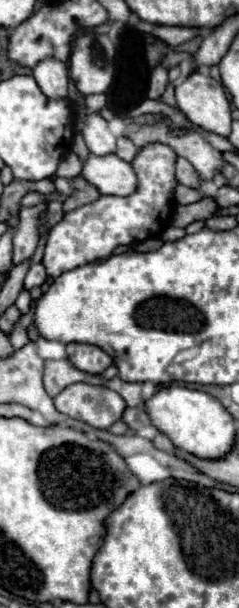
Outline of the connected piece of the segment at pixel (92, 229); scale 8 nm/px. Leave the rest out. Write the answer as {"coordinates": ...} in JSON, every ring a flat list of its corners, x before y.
{"coordinates":[[152,142,138,150,132,168,138,178,136,192,132,196,100,196,98,200,84,204,68,214,50,230,50,238,44,250,44,266,48,276,58,278,62,272,90,264,96,258,108,258,116,246,130,246,146,238,160,236,172,222,174,188,178,184,174,176,176,152,168,144]]}

